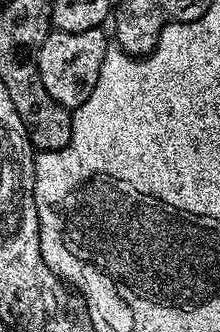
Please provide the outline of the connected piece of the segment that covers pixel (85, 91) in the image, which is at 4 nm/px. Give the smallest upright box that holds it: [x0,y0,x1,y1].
[36,28,107,110]

